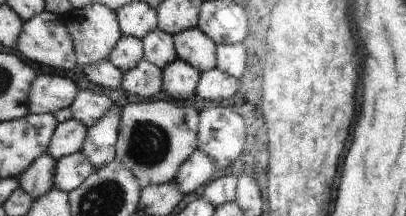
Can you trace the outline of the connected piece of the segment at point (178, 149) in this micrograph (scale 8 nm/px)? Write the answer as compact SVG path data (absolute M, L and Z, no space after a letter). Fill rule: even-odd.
M175 100L135 102L120 110L122 125L115 160L138 179L142 188L174 180L181 164L198 148L199 111Z

